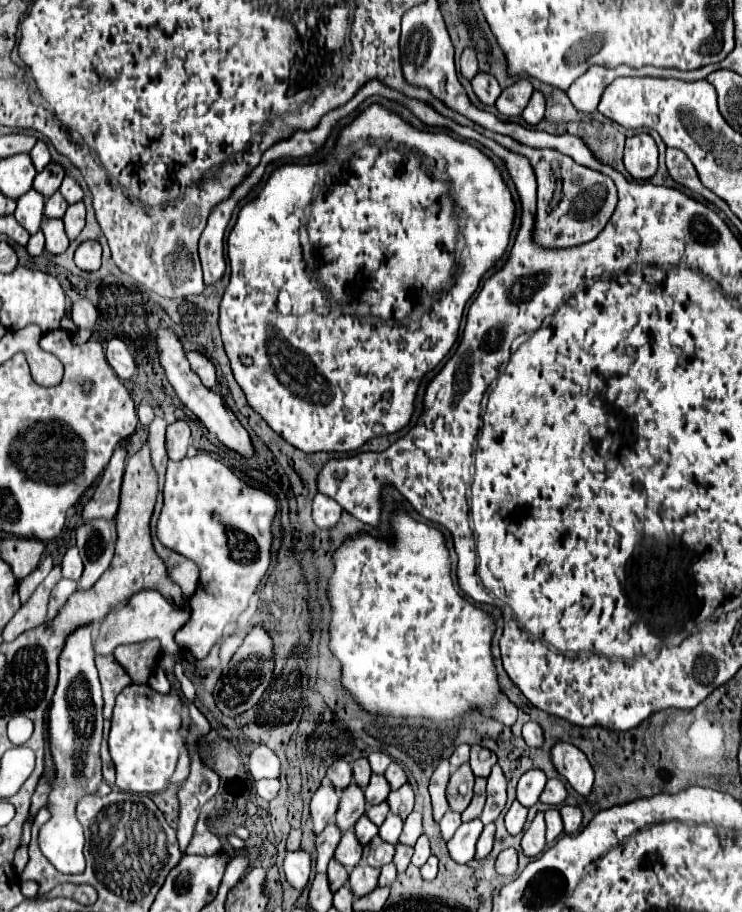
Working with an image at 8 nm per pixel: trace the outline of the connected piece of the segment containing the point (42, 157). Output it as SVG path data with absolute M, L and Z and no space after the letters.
M38 141L34 145L34 149L30 151L30 157L32 157L32 163L36 165L36 171L42 171L48 163L50 163L50 151L48 151L48 145L44 141Z

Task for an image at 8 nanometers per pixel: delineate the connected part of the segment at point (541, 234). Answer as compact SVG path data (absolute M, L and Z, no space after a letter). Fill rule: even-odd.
M478 129L478 133L498 141L510 151L526 153L526 157L530 157L530 163L534 165L538 179L538 211L536 211L536 229L534 229L538 245L542 247L584 245L592 241L606 227L618 205L616 185L610 177L606 177L600 171L578 165L574 159L556 149L534 149L514 141L508 135L500 135L494 131Z

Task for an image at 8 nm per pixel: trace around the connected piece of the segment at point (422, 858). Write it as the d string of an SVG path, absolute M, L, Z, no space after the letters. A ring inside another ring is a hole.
M420 835L420 839L418 839L416 845L414 845L412 863L414 863L416 867L422 867L422 865L428 861L430 855L432 855L432 851L430 851L430 839L428 839L428 835Z

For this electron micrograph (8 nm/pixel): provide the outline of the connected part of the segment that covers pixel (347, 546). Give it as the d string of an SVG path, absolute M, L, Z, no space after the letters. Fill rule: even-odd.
M404 511L396 513L392 519L394 531L396 531L396 543L390 547L384 541L378 541L370 535L358 535L358 537L350 537L344 541L344 545L334 553L334 573L330 577L330 603L332 603L332 623L330 623L330 649L332 653L338 657L338 661L342 663L342 683L344 687L352 693L352 697L368 711L368 713L382 713L382 715L402 715L402 717L428 717L434 721L442 721L442 719L450 719L456 717L458 713L468 713L474 711L474 707L478 705L480 711L484 711L486 715L492 715L494 719L502 721L504 725L512 727L516 723L516 715L518 709L514 703L510 703L498 689L498 681L496 681L496 669L492 663L492 653L490 653L490 641L492 641L492 617L484 611L480 611L478 607L474 607L466 597L460 597L458 591L452 585L450 579L450 559L448 559L448 549L444 545L444 537L438 529L432 529L426 523L418 523L414 521L410 515L406 515Z

